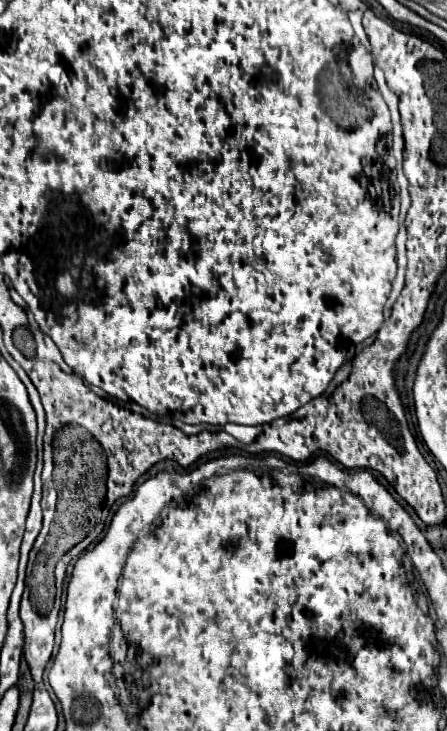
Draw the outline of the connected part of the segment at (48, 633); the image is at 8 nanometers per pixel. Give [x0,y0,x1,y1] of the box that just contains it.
[20,594,54,674]

